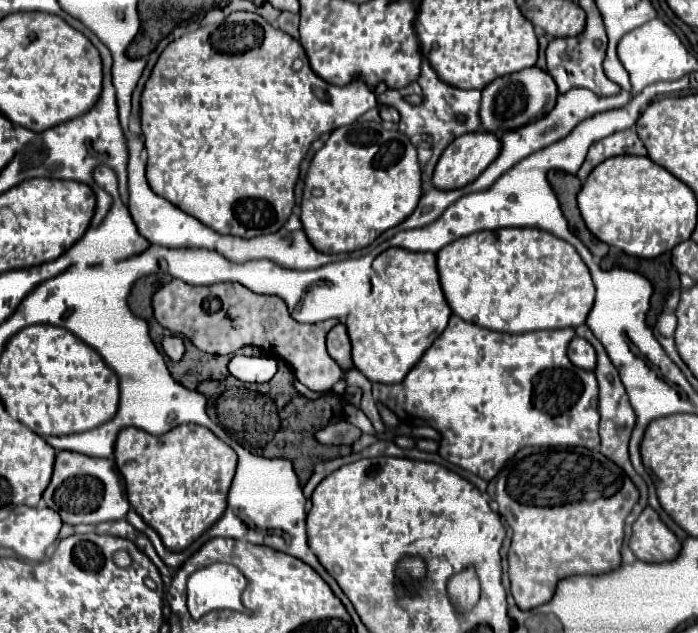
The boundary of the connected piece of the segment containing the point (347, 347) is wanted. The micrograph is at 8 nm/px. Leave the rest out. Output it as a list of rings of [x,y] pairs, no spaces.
[[[340,323],[328,333],[328,353],[342,367],[344,373],[348,371],[348,365],[354,365],[352,363],[352,345],[350,345],[346,325]]]

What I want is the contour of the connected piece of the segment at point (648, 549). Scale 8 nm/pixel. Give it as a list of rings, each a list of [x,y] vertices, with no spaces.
[[[646,507],[632,525],[630,549],[640,561],[664,563],[680,555],[682,543],[678,537],[660,521],[652,507]]]

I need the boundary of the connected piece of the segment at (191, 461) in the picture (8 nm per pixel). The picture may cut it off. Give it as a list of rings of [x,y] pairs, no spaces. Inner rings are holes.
[[[178,425],[164,435],[150,435],[142,429],[126,427],[120,431],[114,445],[114,461],[126,481],[130,505],[148,525],[152,525],[170,551],[184,551],[224,515],[236,459],[234,449],[202,425]]]

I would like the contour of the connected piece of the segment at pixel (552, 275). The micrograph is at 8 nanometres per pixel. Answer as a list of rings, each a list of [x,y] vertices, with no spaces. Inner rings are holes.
[[[542,229],[480,231],[460,237],[436,255],[448,305],[478,327],[504,333],[578,327],[594,305],[594,283],[576,249]]]

